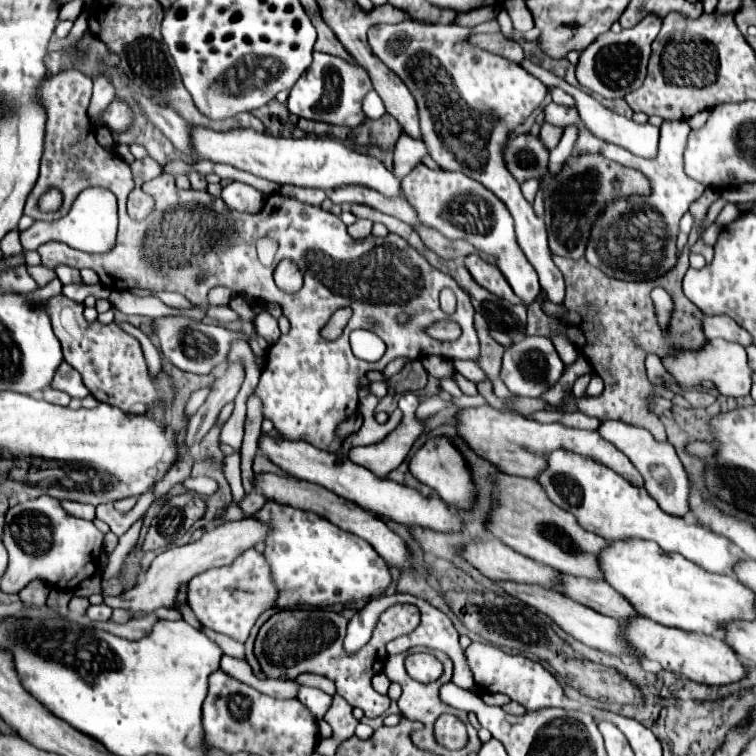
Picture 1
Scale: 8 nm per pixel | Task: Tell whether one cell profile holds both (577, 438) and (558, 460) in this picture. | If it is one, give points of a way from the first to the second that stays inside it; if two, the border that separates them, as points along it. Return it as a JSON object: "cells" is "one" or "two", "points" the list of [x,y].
{"cells":"two","points":[[536,480],[538,472],[541,472],[546,467],[546,458],[549,456],[550,450],[558,448],[570,449],[578,454],[592,457],[619,474]]}

